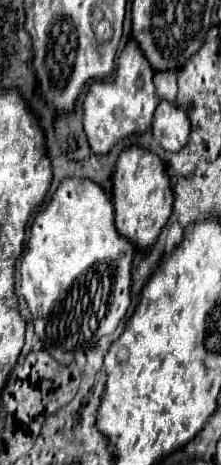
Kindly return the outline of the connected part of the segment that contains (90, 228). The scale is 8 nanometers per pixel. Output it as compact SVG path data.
M64 179L48 207L34 217L28 253L20 265L20 295L28 303L36 335L60 365L70 365L78 353L92 349L98 339L110 335L126 315L130 305L132 259L134 245L116 231L114 205L106 191L88 179Z

